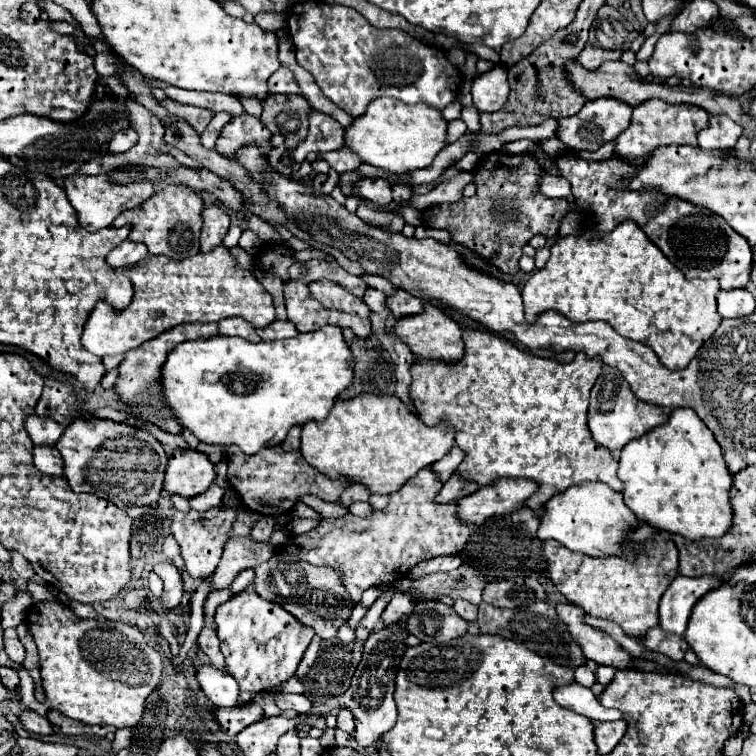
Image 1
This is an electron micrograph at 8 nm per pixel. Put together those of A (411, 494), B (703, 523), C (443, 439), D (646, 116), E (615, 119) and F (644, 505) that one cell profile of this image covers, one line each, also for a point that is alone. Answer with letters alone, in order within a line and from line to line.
A
B F
C
D
E

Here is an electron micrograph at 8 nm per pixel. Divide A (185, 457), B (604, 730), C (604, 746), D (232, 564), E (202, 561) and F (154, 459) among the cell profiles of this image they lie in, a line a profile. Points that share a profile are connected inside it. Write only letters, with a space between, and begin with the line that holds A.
A
B C
D
E
F

